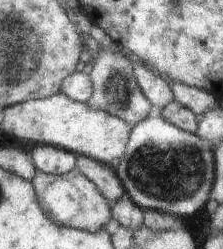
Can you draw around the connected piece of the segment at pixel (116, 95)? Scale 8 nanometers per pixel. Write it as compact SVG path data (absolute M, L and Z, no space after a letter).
M96 46L92 48L96 61L89 75L93 82L93 95L86 101L87 105L91 109L103 109L105 113L122 118L131 128L146 120L153 111L153 106L138 84L132 61L122 53L111 53Z

